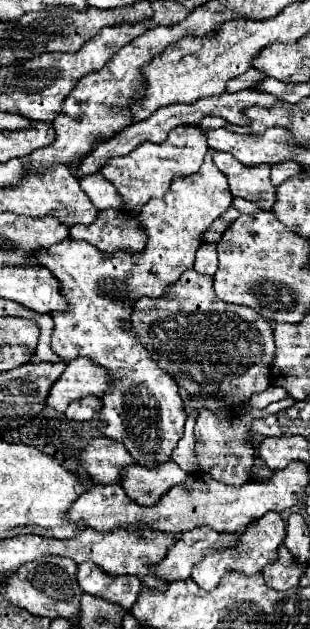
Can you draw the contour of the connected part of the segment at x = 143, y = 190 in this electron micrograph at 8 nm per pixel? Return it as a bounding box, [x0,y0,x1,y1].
[101,128,207,216]

